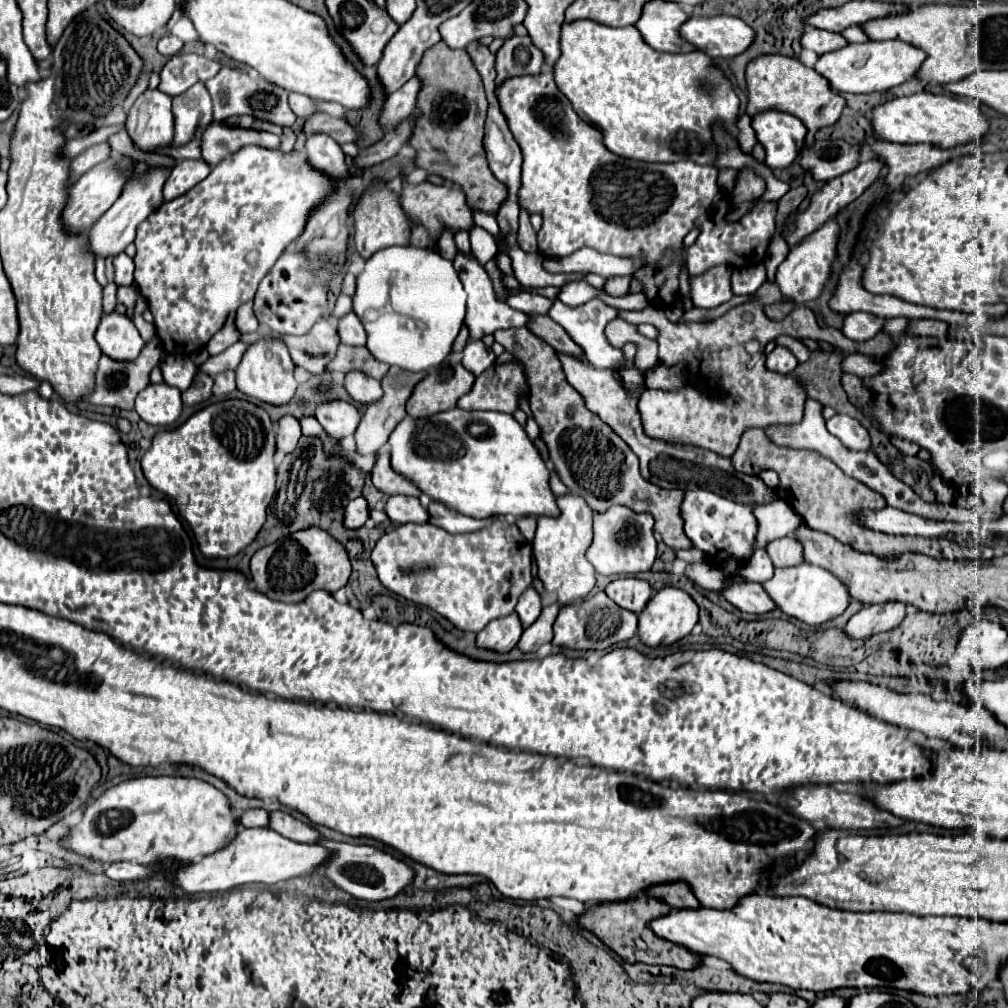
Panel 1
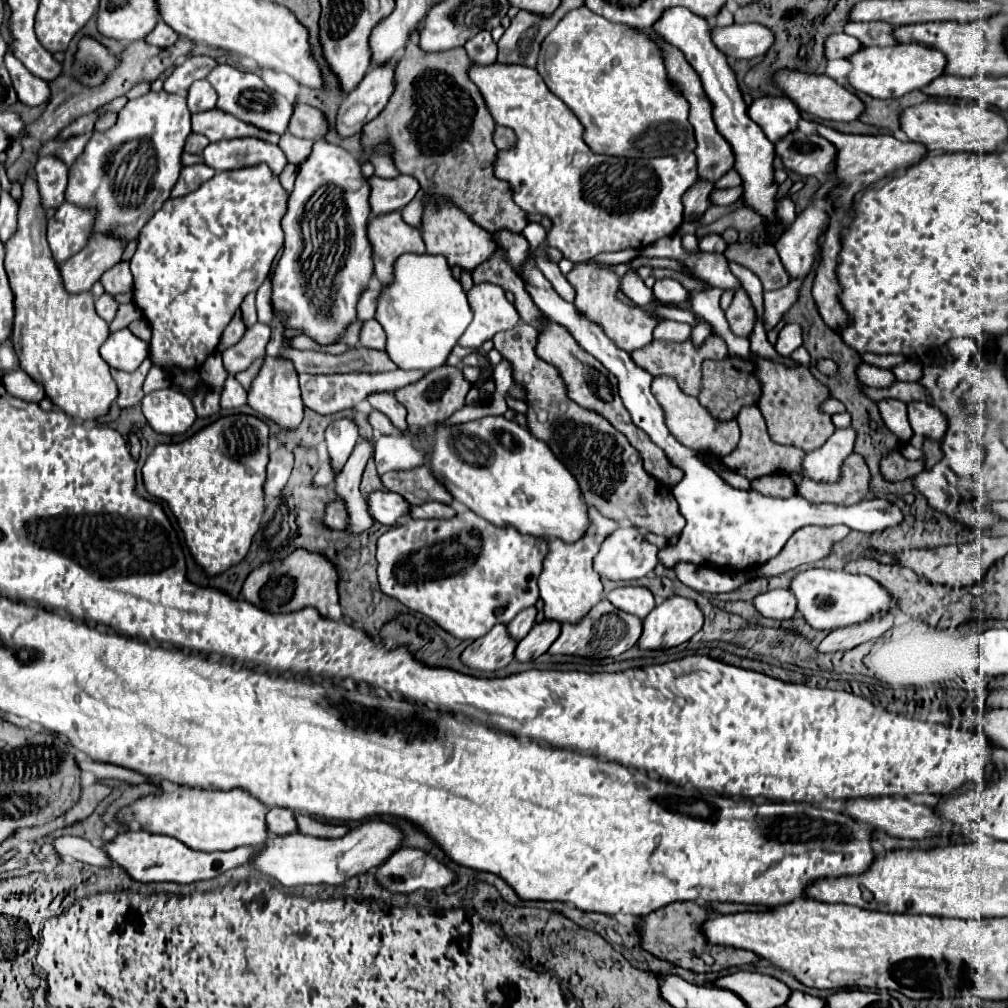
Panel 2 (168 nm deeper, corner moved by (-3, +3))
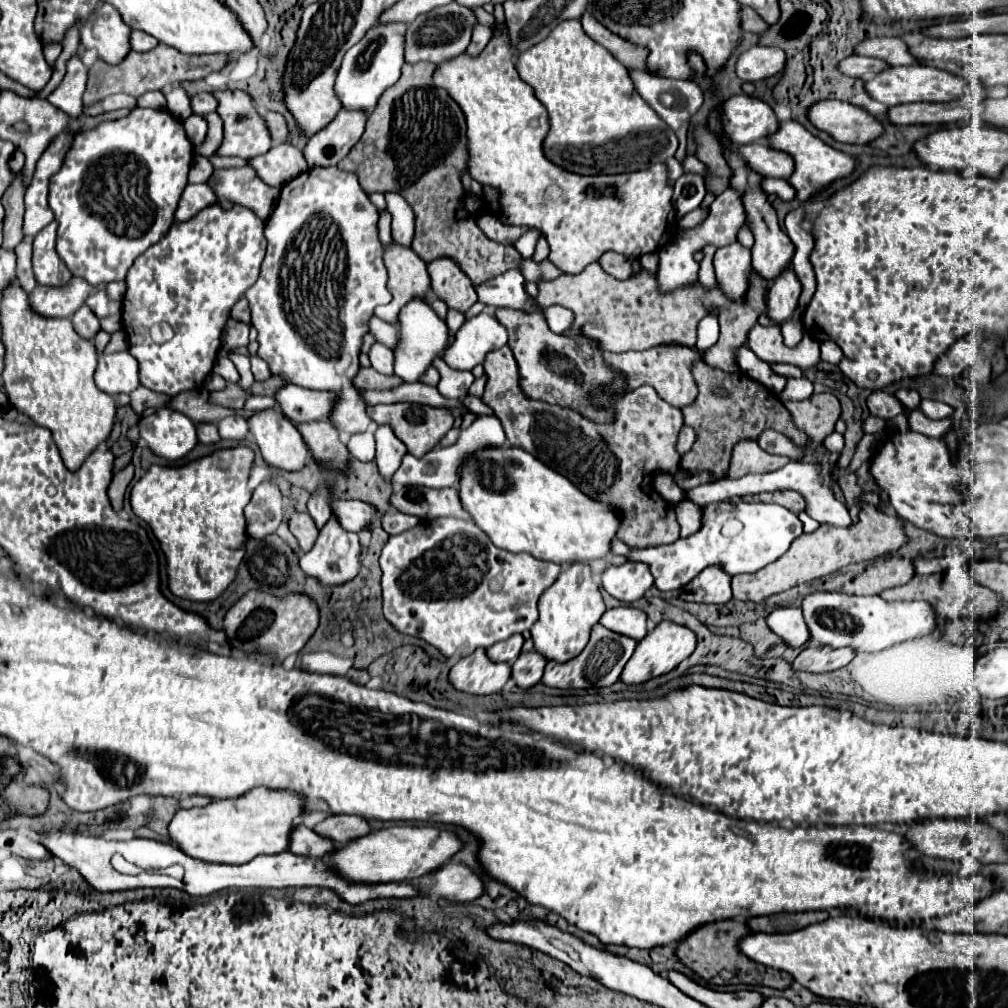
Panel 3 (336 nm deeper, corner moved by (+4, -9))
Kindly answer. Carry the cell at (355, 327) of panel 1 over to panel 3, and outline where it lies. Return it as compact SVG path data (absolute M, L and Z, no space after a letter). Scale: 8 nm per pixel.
M376 342L376 344L370 348L368 358L370 358L374 370L378 370L378 372L382 372L382 374L394 374L394 370L392 370L392 350L390 350L388 346Z

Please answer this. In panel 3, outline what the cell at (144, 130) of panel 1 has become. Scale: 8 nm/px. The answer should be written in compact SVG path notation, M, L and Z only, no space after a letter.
M134 108L128 116L116 120L116 122L108 122L104 126L98 126L98 130L92 132L80 132L76 134L76 142L72 144L72 150L68 150L62 170L58 174L54 174L50 178L50 208L58 220L58 240L56 240L56 252L60 254L60 258L66 262L66 266L70 268L70 272L74 276L86 278L92 286L98 286L102 282L114 282L114 280L124 280L124 274L128 272L128 268L134 264L134 260L148 250L154 242L158 242L162 238L164 232L168 232L168 226L172 226L174 222L174 210L178 206L180 194L184 190L184 186L188 184L188 170L192 164L192 154L194 154L194 146L192 142L186 138L184 126L178 118L174 118L168 110L152 110L152 108Z

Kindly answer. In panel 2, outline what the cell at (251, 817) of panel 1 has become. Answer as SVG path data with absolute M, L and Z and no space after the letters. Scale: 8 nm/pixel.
M277 808L269 810L267 824L269 824L269 830L277 836L287 836L287 834L299 832L293 810L277 810Z

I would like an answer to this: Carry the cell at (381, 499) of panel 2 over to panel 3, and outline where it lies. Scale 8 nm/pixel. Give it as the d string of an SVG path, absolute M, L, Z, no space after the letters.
M336 500L332 512L340 518L340 524L350 532L362 532L372 528L376 508L362 500Z

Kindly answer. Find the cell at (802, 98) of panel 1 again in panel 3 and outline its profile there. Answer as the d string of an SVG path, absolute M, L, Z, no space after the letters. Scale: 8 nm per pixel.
M820 100L808 108L808 120L838 142L866 144L882 134L882 124L864 108L844 100Z

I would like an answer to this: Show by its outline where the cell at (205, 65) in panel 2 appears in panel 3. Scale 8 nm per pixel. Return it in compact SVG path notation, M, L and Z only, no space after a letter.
M148 92L144 96L138 98L138 106L144 106L144 108L166 108L166 96L164 92Z

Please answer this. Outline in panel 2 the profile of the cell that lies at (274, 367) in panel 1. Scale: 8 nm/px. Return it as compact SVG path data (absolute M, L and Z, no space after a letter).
M265 358L263 368L259 376L253 380L249 390L249 406L263 414L267 420L275 422L283 430L297 430L303 422L303 402L301 402L301 390L297 382L297 372L293 370L291 362L281 358Z

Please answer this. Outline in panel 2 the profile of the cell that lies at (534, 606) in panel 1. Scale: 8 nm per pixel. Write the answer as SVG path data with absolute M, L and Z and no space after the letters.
M531 606L531 608L525 608L521 610L509 624L507 624L507 632L513 640L523 640L523 636L529 634L529 630L533 628L535 624L535 616L537 616L537 610Z

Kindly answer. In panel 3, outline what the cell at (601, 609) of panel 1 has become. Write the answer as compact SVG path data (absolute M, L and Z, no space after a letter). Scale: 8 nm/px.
M596 624L596 626L592 626L590 640L588 640L586 648L576 658L572 658L570 662L554 662L554 660L550 660L546 664L542 682L546 686L554 686L554 688L600 688L600 686L612 686L618 680L624 664L632 656L634 648L636 648L636 640L634 638L616 634L616 632L608 630L608 628L604 628L602 624Z

